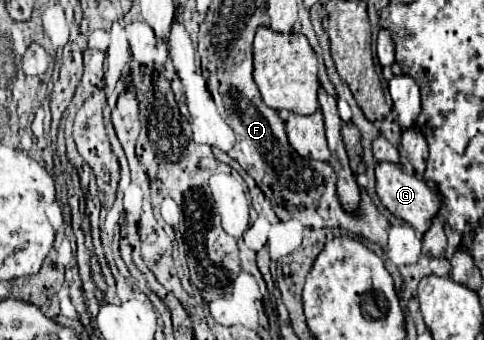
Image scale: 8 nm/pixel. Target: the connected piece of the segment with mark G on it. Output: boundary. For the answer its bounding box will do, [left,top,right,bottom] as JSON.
[376,163,442,233]

